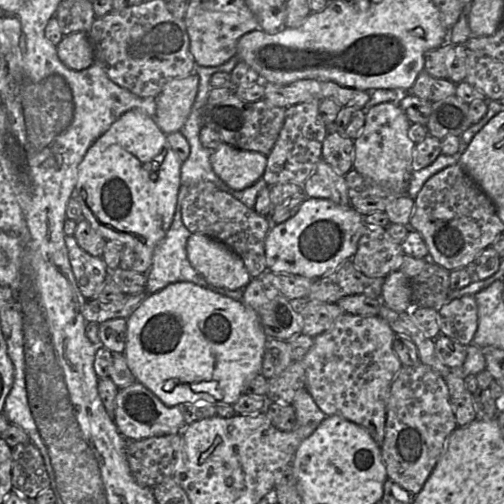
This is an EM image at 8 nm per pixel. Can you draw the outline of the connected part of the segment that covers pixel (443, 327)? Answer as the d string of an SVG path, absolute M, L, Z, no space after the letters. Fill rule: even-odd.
M474 295L455 298L438 311L440 334L456 340L463 346L472 344L478 327L478 310Z

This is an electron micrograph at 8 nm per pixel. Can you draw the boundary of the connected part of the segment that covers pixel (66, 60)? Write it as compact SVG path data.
M87 32L64 35L57 45L57 55L65 66L76 71L84 70L95 62Z

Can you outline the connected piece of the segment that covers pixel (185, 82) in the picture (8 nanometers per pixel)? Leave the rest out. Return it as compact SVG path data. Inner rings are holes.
M193 72L167 83L157 97L155 121L165 133L180 131L187 120L198 91L199 77Z

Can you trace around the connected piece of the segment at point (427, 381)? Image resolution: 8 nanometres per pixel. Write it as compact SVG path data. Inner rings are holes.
M428 365L402 366L392 382L386 406L381 455L387 479L417 495L441 457L450 434L458 427L444 378Z

